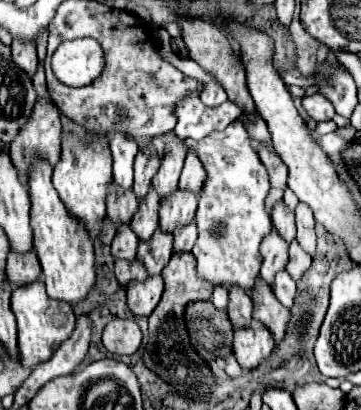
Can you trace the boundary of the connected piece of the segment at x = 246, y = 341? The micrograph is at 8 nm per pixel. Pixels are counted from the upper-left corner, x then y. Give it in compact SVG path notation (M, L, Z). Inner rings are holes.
M256 324L252 330L236 330L234 332L234 356L244 370L258 368L264 360L274 352L274 338L264 330L264 326Z

